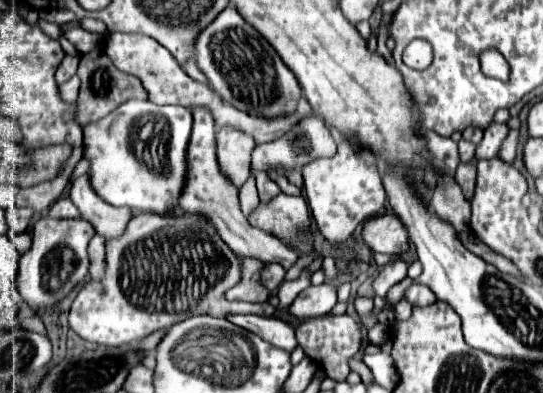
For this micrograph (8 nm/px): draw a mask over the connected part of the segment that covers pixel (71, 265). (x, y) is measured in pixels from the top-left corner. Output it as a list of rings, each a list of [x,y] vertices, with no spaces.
[[[42,216],[32,226],[32,246],[20,256],[18,270],[18,290],[22,298],[28,302],[32,310],[50,308],[66,298],[78,284],[86,282],[90,272],[88,258],[88,242],[94,236],[94,228],[78,218],[78,220],[54,220]]]

